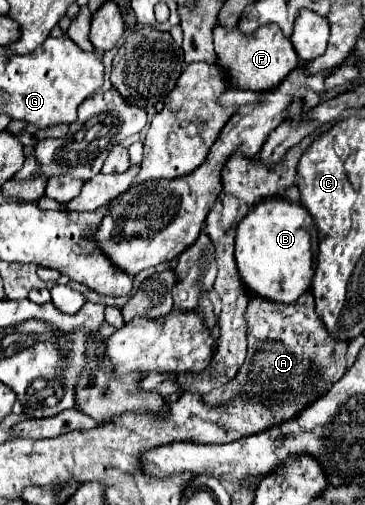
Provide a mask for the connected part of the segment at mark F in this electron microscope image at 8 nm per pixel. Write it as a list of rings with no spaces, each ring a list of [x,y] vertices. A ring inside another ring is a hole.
[[[264,25],[264,29],[258,29],[252,37],[244,37],[238,29],[214,27],[214,49],[230,89],[236,91],[272,91],[300,65],[290,39],[286,39],[274,25]]]

